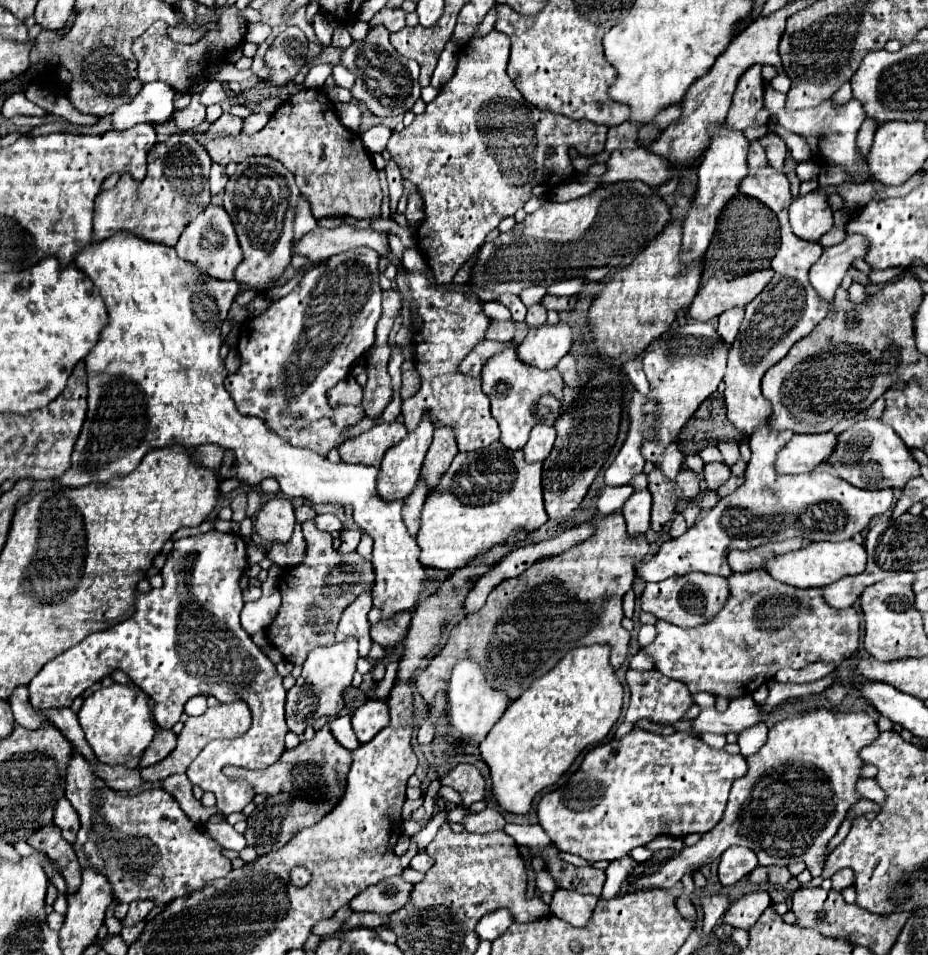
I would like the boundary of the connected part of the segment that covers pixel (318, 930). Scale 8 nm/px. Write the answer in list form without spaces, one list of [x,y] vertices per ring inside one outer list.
[[[333,918],[324,919],[312,928],[312,933],[324,938],[337,933],[342,925],[343,922],[335,921]]]

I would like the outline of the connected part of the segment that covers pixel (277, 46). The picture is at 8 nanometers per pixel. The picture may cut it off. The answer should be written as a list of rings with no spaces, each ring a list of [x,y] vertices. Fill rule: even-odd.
[[[298,27],[284,29],[266,53],[266,63],[274,67],[274,77],[270,81],[274,85],[284,85],[294,79],[294,75],[304,65],[308,53],[308,39]]]

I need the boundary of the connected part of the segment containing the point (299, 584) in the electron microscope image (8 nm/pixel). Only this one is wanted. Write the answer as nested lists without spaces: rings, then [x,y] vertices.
[[[306,521],[302,527],[306,527],[306,557],[300,565],[280,571],[278,589],[282,595],[282,605],[266,631],[268,641],[294,667],[304,663],[310,649],[334,643],[336,625],[346,609],[346,603],[374,583],[374,567],[370,561],[360,559],[360,567],[338,567],[342,559],[338,559],[336,551],[332,549],[332,535],[328,531],[320,531],[316,521]]]

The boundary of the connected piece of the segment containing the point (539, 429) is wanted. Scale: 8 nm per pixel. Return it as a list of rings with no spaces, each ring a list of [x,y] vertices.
[[[544,423],[534,425],[534,431],[530,433],[528,443],[524,445],[524,457],[526,457],[526,461],[528,463],[544,461],[550,455],[550,451],[552,451],[554,439],[556,439],[556,429],[554,427],[544,425]]]

